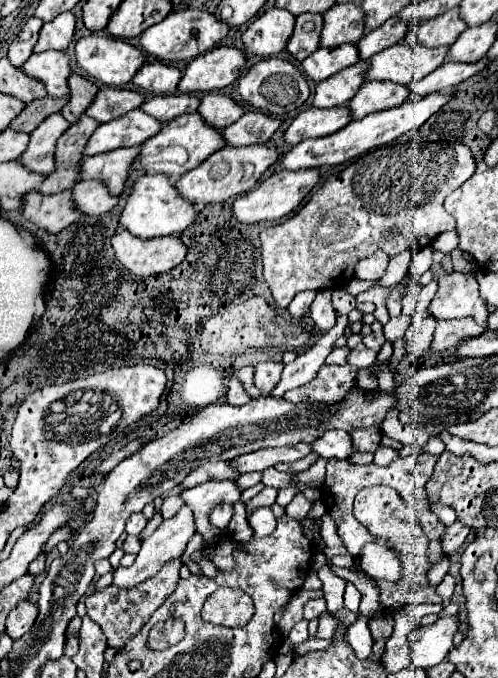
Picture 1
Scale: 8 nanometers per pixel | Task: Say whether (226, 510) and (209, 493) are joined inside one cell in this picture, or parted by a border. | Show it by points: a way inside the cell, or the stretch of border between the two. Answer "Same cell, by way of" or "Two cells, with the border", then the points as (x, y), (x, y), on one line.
Two cells, with the border (221, 533), (219, 529), (213, 528), (209, 516), (218, 505), (232, 504)

